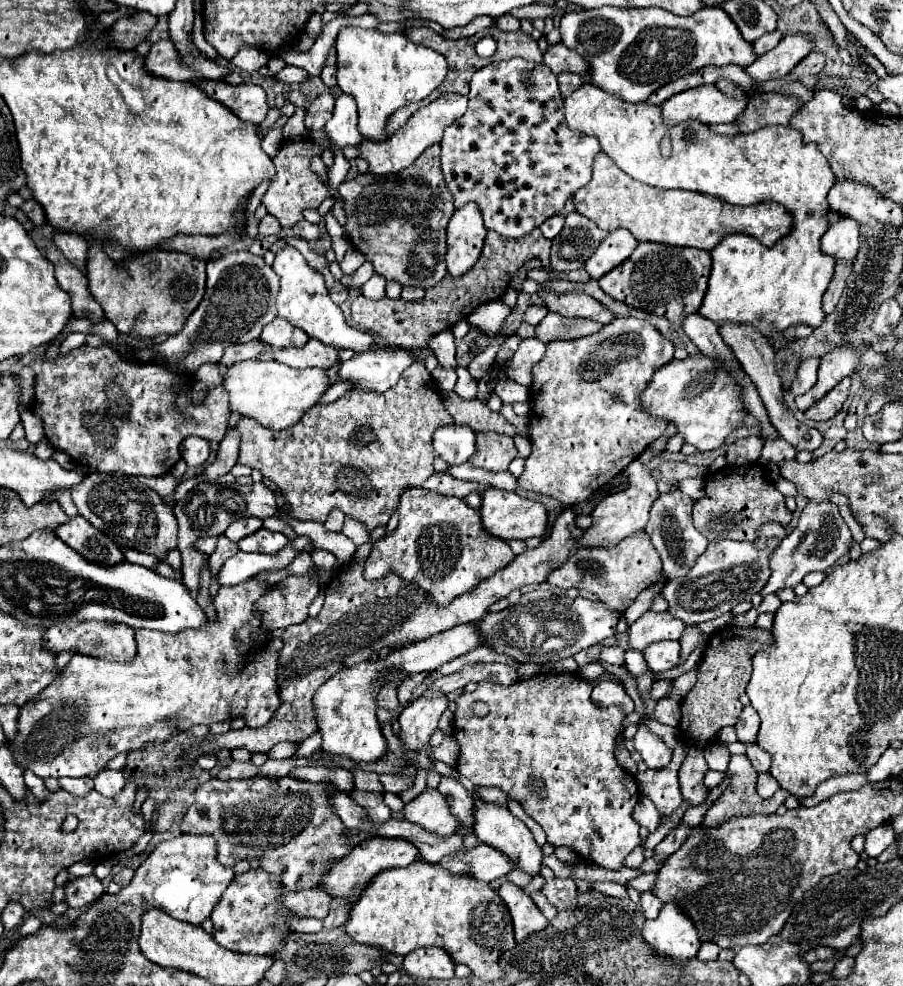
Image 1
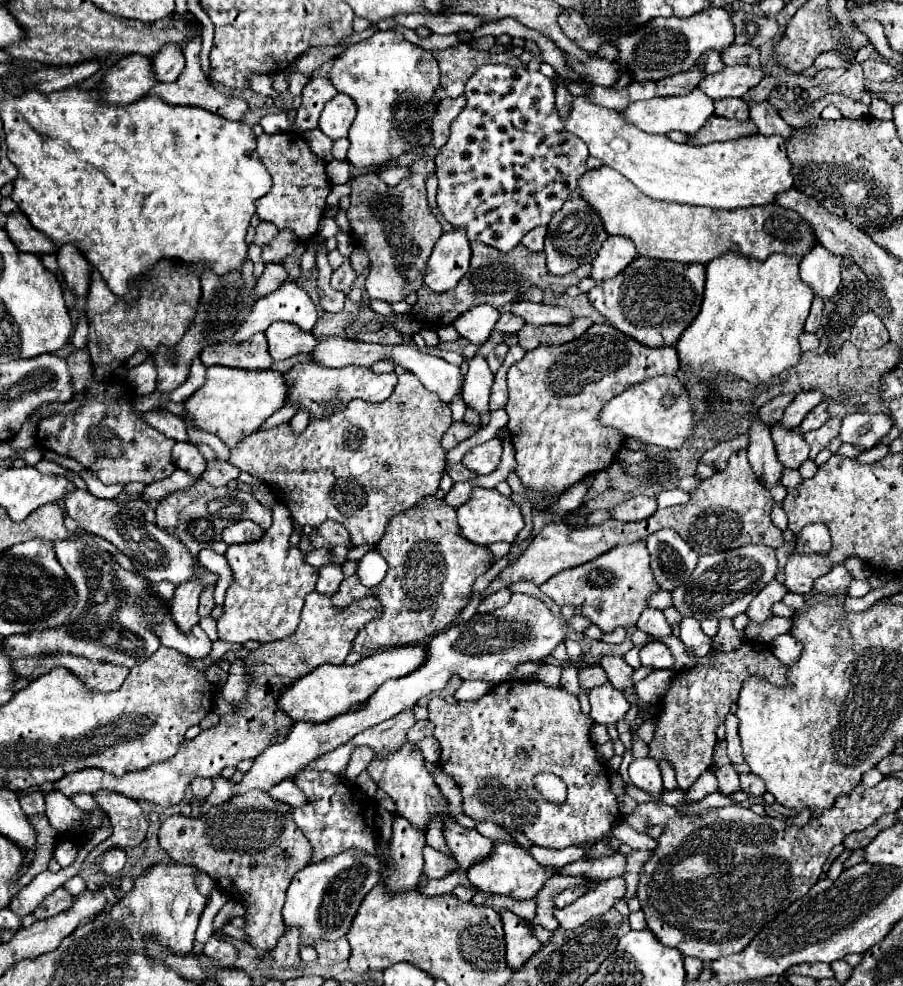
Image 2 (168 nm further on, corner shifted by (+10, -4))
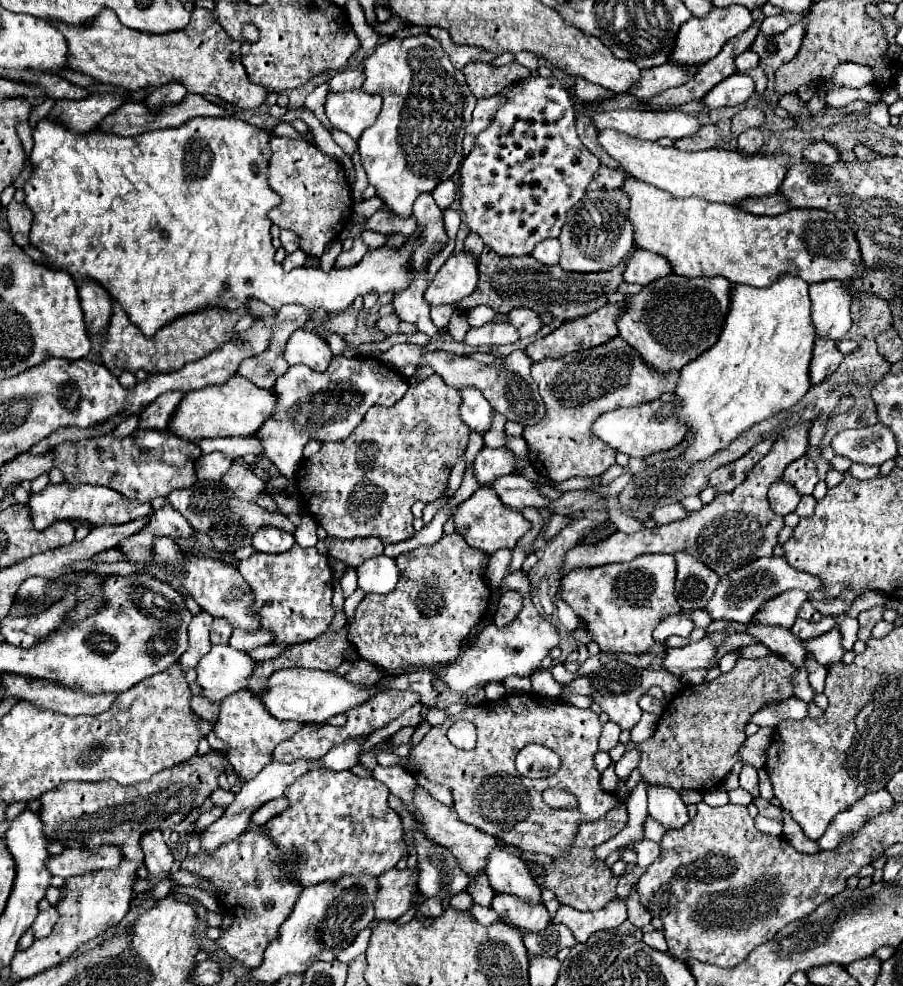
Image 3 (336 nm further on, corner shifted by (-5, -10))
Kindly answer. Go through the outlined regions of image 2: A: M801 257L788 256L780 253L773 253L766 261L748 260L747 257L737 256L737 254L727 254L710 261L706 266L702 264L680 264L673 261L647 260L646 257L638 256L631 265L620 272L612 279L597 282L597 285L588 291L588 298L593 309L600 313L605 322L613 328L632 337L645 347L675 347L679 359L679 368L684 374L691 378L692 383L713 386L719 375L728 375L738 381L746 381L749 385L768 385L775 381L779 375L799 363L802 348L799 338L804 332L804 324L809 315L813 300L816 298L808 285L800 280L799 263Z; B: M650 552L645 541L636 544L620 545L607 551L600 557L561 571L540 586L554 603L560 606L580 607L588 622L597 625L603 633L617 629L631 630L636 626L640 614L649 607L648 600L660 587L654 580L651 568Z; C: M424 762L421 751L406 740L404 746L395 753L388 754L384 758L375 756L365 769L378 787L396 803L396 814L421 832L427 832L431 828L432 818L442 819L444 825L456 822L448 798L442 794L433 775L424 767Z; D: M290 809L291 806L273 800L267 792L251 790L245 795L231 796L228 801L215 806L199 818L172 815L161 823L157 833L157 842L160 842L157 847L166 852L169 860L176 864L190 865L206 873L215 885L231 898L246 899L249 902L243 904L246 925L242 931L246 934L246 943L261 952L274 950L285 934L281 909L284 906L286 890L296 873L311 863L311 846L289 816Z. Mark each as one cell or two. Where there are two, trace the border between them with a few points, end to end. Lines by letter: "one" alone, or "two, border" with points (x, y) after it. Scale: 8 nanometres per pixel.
A: two, border (705, 266), (704, 289), (699, 311), (695, 319), (681, 333), (675, 342), (675, 346)
B: one
C: one
D: one

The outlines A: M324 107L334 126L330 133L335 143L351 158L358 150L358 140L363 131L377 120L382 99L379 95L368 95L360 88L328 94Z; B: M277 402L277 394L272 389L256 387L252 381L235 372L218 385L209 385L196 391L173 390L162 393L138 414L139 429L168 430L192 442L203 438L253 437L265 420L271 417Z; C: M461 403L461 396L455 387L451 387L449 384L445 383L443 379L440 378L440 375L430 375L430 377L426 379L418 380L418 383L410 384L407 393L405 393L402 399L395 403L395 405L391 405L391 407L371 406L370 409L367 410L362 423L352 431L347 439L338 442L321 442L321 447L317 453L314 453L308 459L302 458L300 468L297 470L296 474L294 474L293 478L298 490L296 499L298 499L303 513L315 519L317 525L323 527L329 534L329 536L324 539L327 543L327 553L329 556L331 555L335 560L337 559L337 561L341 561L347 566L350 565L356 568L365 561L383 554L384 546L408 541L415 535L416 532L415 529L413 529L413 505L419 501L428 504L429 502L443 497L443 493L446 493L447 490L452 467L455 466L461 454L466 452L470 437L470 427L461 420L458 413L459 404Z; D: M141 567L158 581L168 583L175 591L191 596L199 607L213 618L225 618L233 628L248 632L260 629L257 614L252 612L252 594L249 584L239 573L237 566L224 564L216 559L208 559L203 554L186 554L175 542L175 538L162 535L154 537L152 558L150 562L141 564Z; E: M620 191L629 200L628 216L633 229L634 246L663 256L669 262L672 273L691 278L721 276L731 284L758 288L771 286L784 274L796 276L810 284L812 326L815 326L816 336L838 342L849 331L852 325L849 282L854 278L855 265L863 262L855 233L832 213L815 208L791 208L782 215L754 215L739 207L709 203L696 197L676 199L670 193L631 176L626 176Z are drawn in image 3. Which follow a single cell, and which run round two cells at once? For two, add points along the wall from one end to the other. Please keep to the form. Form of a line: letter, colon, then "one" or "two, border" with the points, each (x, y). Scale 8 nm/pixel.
A: two, border (334, 128), (346, 132), (357, 141)
B: two, border (186, 392), (168, 421), (168, 429)
C: two, border (329, 536), (332, 535), (341, 539), (374, 536), (384, 545)
D: one
E: two, border (848, 282), (839, 279), (827, 279), (810, 284)

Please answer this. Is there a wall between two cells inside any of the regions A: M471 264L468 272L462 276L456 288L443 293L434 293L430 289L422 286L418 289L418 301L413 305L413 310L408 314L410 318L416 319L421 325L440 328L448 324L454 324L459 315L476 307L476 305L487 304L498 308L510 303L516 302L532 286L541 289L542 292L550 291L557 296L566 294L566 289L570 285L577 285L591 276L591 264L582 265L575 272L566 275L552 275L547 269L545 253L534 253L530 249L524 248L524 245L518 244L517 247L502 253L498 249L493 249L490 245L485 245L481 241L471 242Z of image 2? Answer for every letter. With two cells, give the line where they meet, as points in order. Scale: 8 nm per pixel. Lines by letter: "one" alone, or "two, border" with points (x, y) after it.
A: one

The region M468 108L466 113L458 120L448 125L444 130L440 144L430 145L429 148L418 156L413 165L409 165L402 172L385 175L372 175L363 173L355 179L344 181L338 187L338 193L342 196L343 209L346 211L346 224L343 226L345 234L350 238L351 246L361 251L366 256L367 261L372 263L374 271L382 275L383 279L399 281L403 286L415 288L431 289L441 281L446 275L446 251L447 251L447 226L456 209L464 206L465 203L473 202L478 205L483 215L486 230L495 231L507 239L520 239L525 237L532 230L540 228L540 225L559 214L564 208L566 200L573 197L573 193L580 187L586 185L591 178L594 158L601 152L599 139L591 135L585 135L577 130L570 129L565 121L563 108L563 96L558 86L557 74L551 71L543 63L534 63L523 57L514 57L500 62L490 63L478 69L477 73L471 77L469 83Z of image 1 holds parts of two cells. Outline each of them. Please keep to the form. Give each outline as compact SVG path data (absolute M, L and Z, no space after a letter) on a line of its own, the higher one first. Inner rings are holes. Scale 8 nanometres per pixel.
M514 57L513 59L485 65L482 69L478 69L477 73L474 73L474 76L471 77L467 97L469 102L466 113L446 127L442 139L440 140L441 171L444 180L446 180L448 184L450 193L454 196L456 209L464 206L465 203L473 202L480 208L486 230L495 231L495 233L503 235L503 237L507 237L507 239L520 239L520 237L525 237L525 235L528 235L532 230L540 228L540 225L542 225L546 219L559 214L564 208L566 200L573 197L575 191L578 191L580 187L583 187L590 181L594 158L596 154L601 152L599 139L570 129L565 121L563 96L558 86L557 74L553 73L550 67L547 67L547 65L543 63L534 63L534 61L528 61L523 57Z
M439 144L430 145L413 165L409 165L402 172L385 175L366 172L355 179L342 182L339 186L338 193L342 196L343 209L346 211L346 224L343 226L345 234L350 238L351 246L361 251L367 261L372 263L378 275L417 289L431 289L445 277L447 226L456 206L441 171Z

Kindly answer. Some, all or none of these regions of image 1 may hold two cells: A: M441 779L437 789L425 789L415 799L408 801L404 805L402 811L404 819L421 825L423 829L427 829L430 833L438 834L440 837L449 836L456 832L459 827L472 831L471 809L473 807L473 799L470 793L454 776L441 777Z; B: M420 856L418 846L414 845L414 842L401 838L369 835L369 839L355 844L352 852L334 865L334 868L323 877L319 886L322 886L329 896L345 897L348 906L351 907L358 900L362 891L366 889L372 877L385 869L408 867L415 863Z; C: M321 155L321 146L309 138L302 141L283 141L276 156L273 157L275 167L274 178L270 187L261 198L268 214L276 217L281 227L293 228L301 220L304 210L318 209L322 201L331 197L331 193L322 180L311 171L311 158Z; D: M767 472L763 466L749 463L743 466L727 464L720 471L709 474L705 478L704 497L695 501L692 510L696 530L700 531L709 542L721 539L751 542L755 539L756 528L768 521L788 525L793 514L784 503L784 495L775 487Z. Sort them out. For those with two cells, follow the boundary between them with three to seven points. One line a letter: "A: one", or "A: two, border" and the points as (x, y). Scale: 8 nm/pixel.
A: two, border (437, 788), (448, 801), (453, 814), (461, 826)
B: one
C: one
D: one

